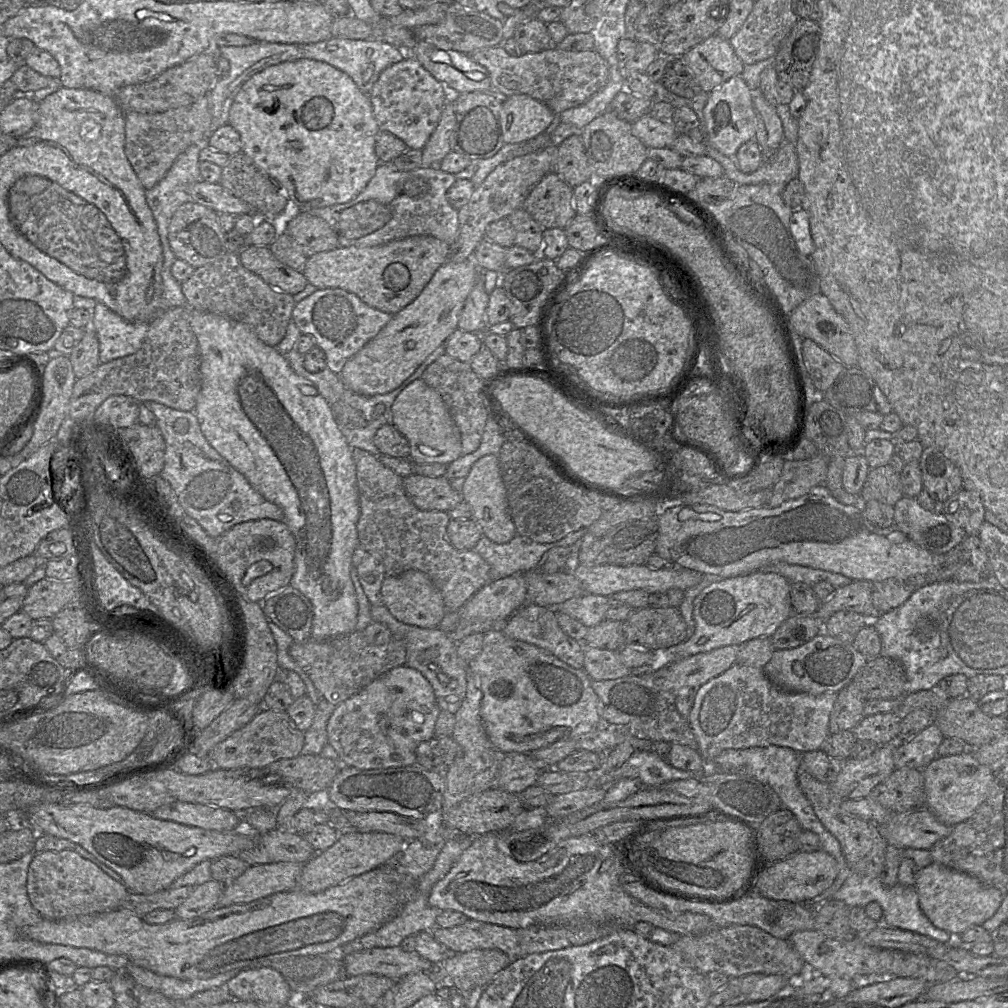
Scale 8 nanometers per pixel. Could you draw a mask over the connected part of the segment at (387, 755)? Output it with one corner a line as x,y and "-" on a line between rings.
398,666
336,706
327,724
328,743
338,753
341,765
361,770
410,766
416,763
417,746
435,736
439,713
433,688
427,679
414,668

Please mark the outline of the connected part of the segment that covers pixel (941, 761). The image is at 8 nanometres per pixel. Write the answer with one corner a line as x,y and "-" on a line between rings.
971,748
951,756
937,756
922,770
924,776
925,805
943,824
955,826
968,819
985,800
994,780
993,771
981,764

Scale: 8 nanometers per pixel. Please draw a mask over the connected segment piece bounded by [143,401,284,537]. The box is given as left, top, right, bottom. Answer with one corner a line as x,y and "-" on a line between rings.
155,401
143,403
153,412
165,440
164,467
160,476
174,490
186,515
195,519
211,537
218,537
234,525
259,519
284,522
284,512
265,499
203,435
193,411
170,408

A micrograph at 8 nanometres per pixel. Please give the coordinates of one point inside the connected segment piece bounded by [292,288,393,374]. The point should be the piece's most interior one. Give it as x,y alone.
340,323

